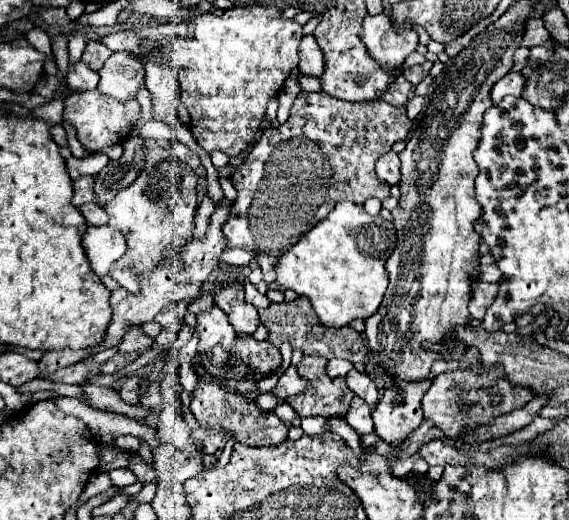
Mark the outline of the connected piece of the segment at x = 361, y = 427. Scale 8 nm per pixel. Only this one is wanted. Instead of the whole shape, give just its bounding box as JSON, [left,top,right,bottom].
[345,397,373,435]

